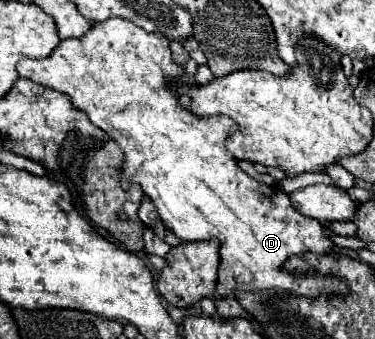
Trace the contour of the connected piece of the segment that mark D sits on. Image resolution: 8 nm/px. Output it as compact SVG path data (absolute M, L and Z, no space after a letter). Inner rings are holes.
M108 18L106 22L96 22L90 26L90 30L82 36L82 38L64 38L54 50L50 56L46 58L20 58L22 62L18 62L16 70L22 78L28 78L28 80L34 80L42 86L48 86L48 88L54 88L54 90L60 90L64 94L70 96L72 100L72 106L80 112L84 112L90 122L94 126L98 126L102 132L106 132L120 148L122 148L122 154L124 154L124 162L122 162L122 168L120 168L120 178L122 178L122 188L130 188L132 184L140 184L144 194L148 194L164 222L164 226L172 228L172 232L182 240L182 242L188 242L188 240L206 240L206 238L218 238L220 240L220 272L218 272L218 286L216 286L216 294L220 296L226 296L226 294L236 294L238 290L274 290L274 292L290 292L290 294L298 294L298 296L316 296L318 292L320 294L338 294L338 292L348 292L346 290L346 284L336 280L336 278L320 278L318 276L292 276L284 270L280 270L280 266L294 254L300 254L300 252L332 252L332 242L330 238L324 234L322 230L322 224L314 218L308 218L308 216L302 216L300 212L296 212L292 206L290 206L290 200L288 200L288 194L282 192L280 188L272 188L272 186L266 186L262 182L256 182L254 178L250 178L248 174L244 174L238 166L236 166L236 160L234 156L224 148L224 140L230 132L234 132L234 120L226 118L226 116L212 116L212 118L196 118L190 110L182 108L180 102L176 100L176 96L172 94L170 86L168 86L168 80L174 80L176 76L184 74L182 68L178 64L172 62L172 54L170 54L170 46L168 46L168 38L162 36L160 32L146 32L142 28L138 28L136 24L132 24L130 20L126 18Z

